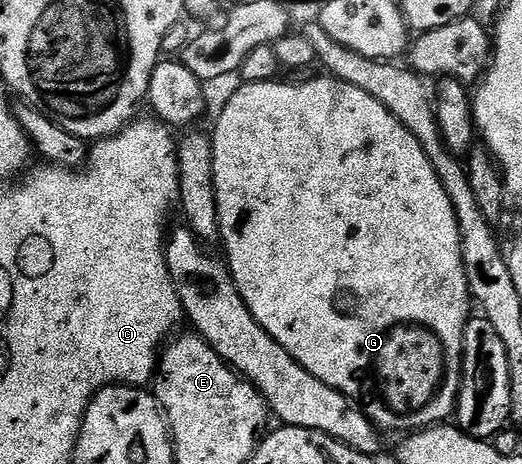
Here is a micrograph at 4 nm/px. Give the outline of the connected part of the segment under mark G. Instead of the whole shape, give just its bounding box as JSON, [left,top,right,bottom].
[212,75,472,435]

